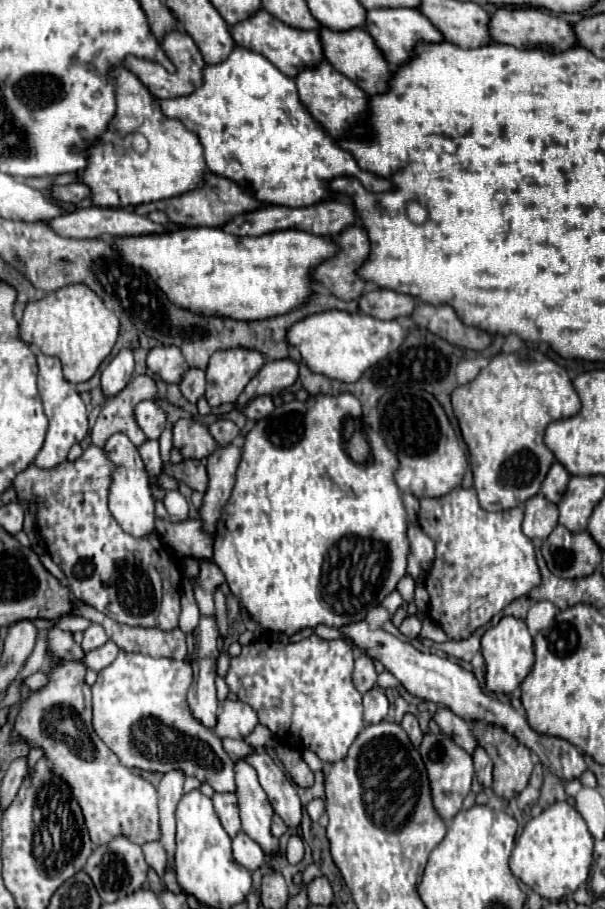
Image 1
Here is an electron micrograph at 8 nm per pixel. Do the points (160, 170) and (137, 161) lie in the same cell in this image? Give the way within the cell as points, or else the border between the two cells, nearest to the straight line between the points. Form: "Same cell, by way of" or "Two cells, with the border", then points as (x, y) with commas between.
Same cell, by way of (152, 175), (146, 170)

